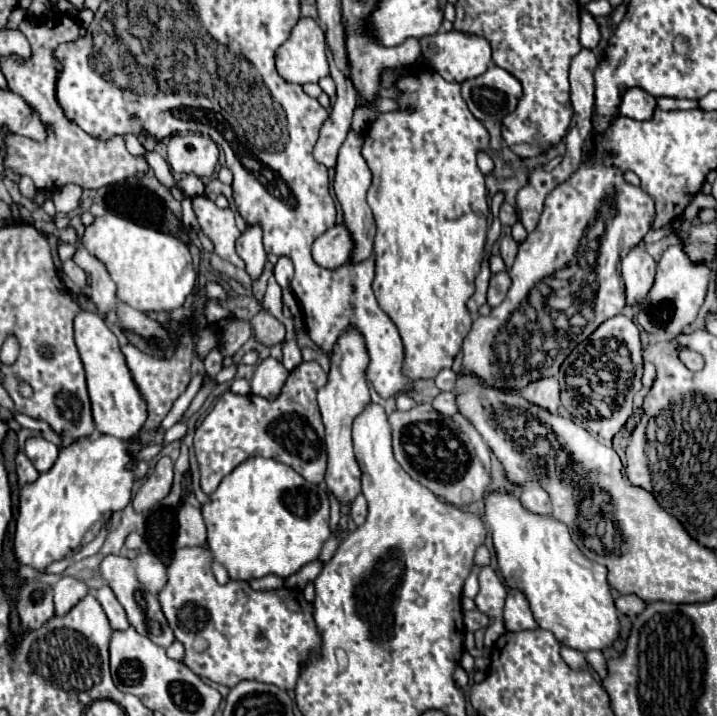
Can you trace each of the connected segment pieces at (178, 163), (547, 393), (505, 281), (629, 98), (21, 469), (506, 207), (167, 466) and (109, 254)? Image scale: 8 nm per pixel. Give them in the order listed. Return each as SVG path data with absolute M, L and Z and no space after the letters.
M191 133L191 135L173 135L167 145L167 161L175 173L193 173L197 177L211 179L217 163L219 149L211 137Z
M543 377L537 379L533 383L529 383L523 389L525 399L529 399L531 403L537 403L539 407L545 407L549 411L557 411L559 407L559 381L555 377Z
M501 271L501 273L495 273L491 277L491 283L489 283L489 291L487 291L487 303L491 307L497 307L503 303L503 299L507 297L507 291L511 287L511 279L507 275L507 271Z
M631 87L623 93L619 111L623 115L629 115L631 119L649 119L653 115L653 109L657 105L657 99L653 95L649 95L647 91L643 91L641 87Z
M23 449L17 451L17 475L19 475L19 485L25 485L25 483L31 483L33 479L37 479L39 471L35 469L35 465L31 463L31 459L23 453Z
M503 203L501 211L499 211L499 219L501 219L503 225L515 225L517 223L517 213L509 203Z
M161 457L147 483L143 483L137 495L133 497L133 509L139 513L151 509L155 503L163 501L169 495L171 485L173 485L173 459Z
M107 213L95 217L85 229L83 245L101 259L117 285L117 299L137 311L169 311L185 303L195 283L197 273L189 253L189 243L183 243L173 233L143 227L119 215Z

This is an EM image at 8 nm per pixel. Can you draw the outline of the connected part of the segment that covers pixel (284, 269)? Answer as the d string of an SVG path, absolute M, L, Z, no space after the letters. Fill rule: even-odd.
M279 257L277 265L275 265L275 279L283 289L289 287L289 283L293 279L293 261L289 257Z

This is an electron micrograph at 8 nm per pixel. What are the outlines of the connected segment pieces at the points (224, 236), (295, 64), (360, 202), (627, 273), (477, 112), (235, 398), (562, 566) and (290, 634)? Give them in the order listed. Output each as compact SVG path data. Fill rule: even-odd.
M205 195L193 199L193 211L197 215L197 221L199 221L203 233L213 241L215 253L221 259L243 269L245 261L235 251L235 241L237 241L241 231L235 225L233 211L231 209L219 209Z
M301 17L297 21L297 25L291 29L289 39L277 49L275 63L277 63L279 75L291 83L305 85L305 83L317 83L319 79L327 77L329 75L327 43L325 43L325 35L323 35L319 23L311 17Z
M349 131L345 143L339 149L339 157L337 157L337 165L335 165L335 181L333 181L333 191L335 197L343 209L343 217L345 217L345 225L351 231L355 249L351 255L351 261L361 261L367 259L373 251L373 239L375 239L375 221L373 221L373 213L365 201L367 191L371 187L371 171L369 165L365 161L365 157L361 155L363 149L363 135L359 131Z
M635 247L623 259L623 281L627 285L627 305L637 307L651 291L655 281L657 263L645 251L645 247Z
M491 65L483 75L467 79L461 85L461 91L469 111L479 121L501 121L517 107L521 97L521 83L505 69Z
M305 361L289 373L289 379L285 381L283 391L275 401L267 401L257 395L243 397L243 395L233 395L229 391L223 393L215 409L203 419L203 423L197 427L197 433L195 433L195 455L201 469L203 493L211 495L227 473L231 473L239 463L243 463L247 457L253 457L253 455L283 461L285 465L293 467L299 475L303 475L309 483L319 485L325 477L327 453L325 453L325 431L321 423L321 413L317 407L317 391L325 387L325 383L327 383L327 373L323 371L323 367L317 361L311 361L311 363Z
M493 493L485 499L485 521L493 533L493 545L499 559L501 577L507 587L521 589L531 603L533 617L537 625L545 631L551 631L555 639L575 651L605 651L619 637L621 623L615 609L615 599L611 595L611 585L607 581L607 567L587 559L579 547L573 543L565 523L553 517L541 517L525 511L513 495Z
M185 547L177 549L169 565L169 581L159 593L161 609L169 621L169 627L175 633L175 639L185 647L185 665L213 683L235 687L245 679L271 683L281 689L293 689L299 677L299 665L313 651L319 651L319 631L313 621L313 607L303 599L301 591L273 589L273 591L255 591L247 581L231 581L219 585L211 571L213 553L209 547Z

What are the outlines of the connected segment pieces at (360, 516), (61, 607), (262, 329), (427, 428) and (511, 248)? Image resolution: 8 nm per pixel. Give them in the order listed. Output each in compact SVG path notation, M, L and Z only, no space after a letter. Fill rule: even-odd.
M359 493L351 505L351 517L357 525L365 523L365 517L367 517L367 499L363 497L363 493Z
M61 577L53 589L55 589L55 613L57 615L69 613L71 607L77 605L89 593L89 587L75 577Z
M261 309L257 315L251 317L251 329L259 343L273 347L285 341L285 327L279 319L275 319L267 309Z
M419 403L409 411L395 409L389 415L389 423L395 459L411 479L453 505L467 505L485 497L485 491L493 483L491 453L477 429L463 415L445 417L429 403Z
M503 235L501 237L501 257L503 257L507 269L513 265L515 255L517 255L517 243L515 243L515 239L511 235Z

